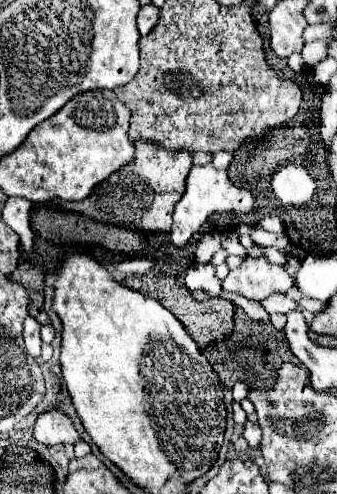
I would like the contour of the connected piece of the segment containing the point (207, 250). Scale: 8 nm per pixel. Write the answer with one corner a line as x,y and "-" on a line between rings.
208,233
204,235
198,245
196,245
196,261
198,263
208,263
212,259
212,255
220,249
220,235
218,233

